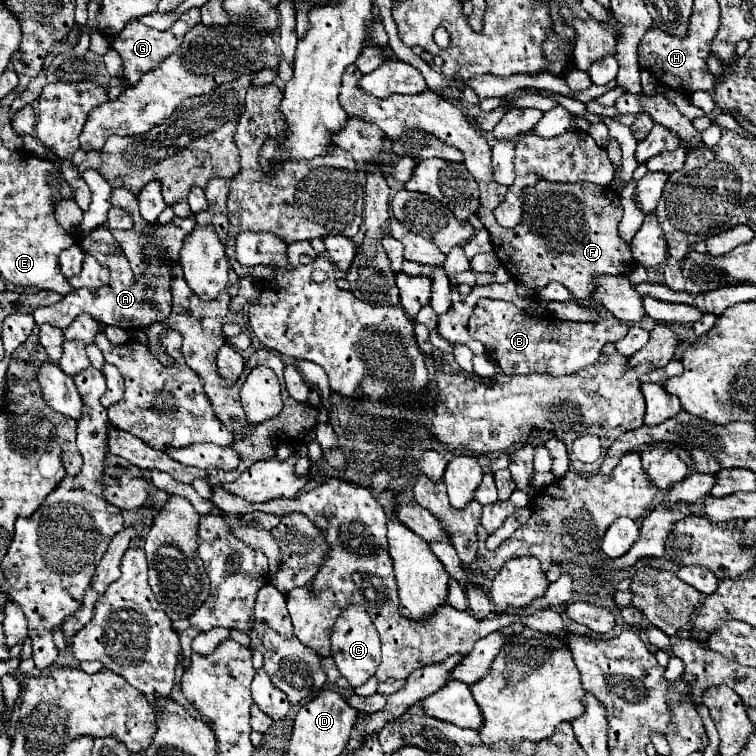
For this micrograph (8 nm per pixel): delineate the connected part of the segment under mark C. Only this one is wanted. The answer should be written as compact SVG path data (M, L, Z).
M362 606L346 608L332 628L332 658L340 674L350 682L352 688L362 686L370 676L374 676L380 664L380 638L378 632Z

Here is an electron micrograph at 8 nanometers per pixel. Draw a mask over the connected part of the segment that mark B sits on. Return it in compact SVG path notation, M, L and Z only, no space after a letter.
M478 300L468 322L470 338L484 344L486 354L492 356L504 374L550 374L550 376L572 376L588 364L596 364L606 342L618 342L626 336L628 326L616 318L600 322L564 322L556 316L542 312L540 320L526 318L524 310L504 300Z

